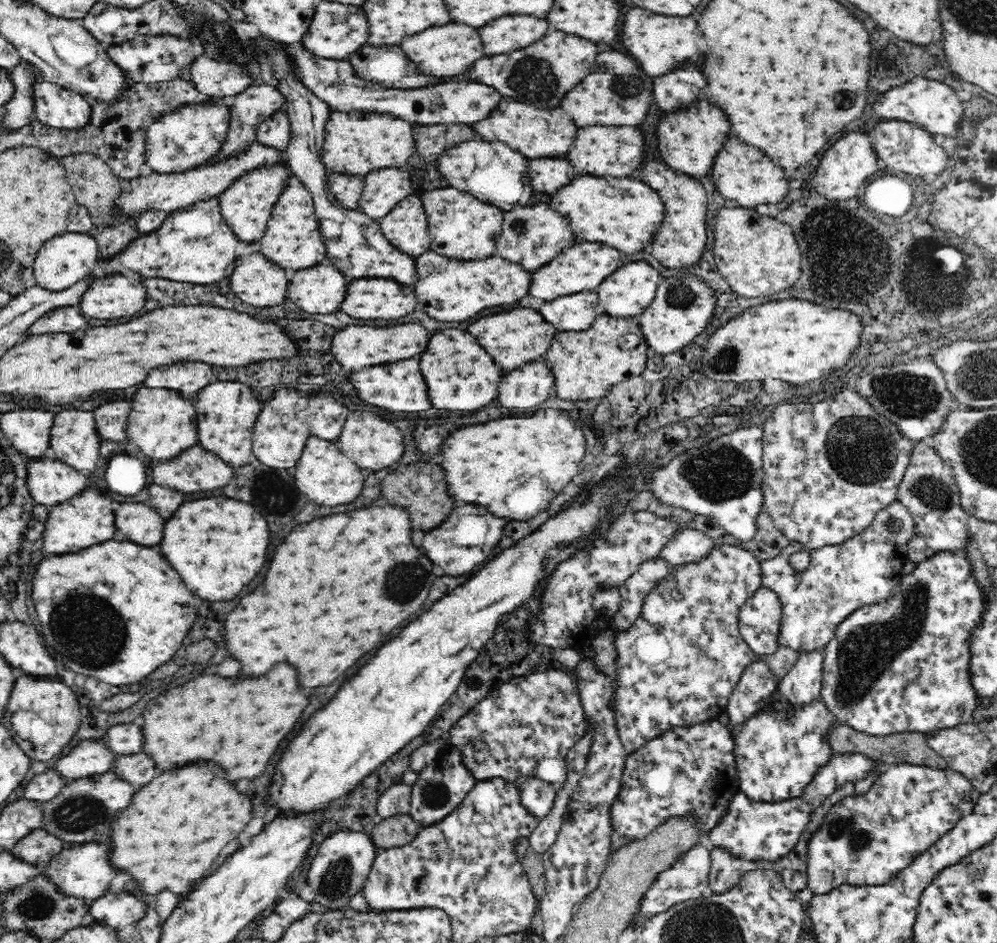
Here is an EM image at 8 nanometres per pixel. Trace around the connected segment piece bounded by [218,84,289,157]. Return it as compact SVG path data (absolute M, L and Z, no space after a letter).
M259 84L234 95L228 102L231 124L228 140L218 157L231 155L245 144L254 141L255 128L261 121L277 113L284 113L289 106L288 97L278 87Z

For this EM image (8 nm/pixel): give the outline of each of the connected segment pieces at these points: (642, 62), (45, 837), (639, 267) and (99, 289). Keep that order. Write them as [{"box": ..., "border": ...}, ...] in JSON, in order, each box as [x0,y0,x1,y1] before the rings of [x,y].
[{"box":[620,6,700,77],"border":[[[638,6],[626,10],[622,20],[622,32],[620,32],[620,40],[624,44],[626,54],[630,54],[634,61],[638,62],[639,68],[650,77],[668,74],[674,66],[678,66],[678,62],[694,56],[698,36],[700,36],[698,24],[692,16],[674,18],[666,14],[654,14]]]},{"box":[11,828,62,867],"border":[[[38,828],[21,838],[11,849],[12,856],[26,866],[42,867],[62,850],[61,840]]]},{"box":[598,262,660,316],"border":[[[626,262],[598,284],[600,304],[608,314],[636,316],[654,300],[660,274],[648,262]]]},{"box":[78,272,146,318],"border":[[[114,272],[100,278],[91,279],[92,288],[80,296],[78,310],[84,318],[116,318],[136,314],[144,302],[146,294],[142,284],[136,280],[138,273]]]}]

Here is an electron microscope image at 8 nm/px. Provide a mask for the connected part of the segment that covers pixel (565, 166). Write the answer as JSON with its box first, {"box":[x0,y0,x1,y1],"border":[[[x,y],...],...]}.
{"box":[530,158,574,193],"border":[[[534,158],[530,160],[531,189],[534,192],[550,193],[572,180],[574,168],[568,160],[560,158]]]}

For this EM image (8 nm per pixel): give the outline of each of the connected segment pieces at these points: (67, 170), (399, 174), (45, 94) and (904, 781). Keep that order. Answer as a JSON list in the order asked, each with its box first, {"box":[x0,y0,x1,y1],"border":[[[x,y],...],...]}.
[{"box":[55,153,122,226],"border":[[[92,153],[67,154],[55,157],[56,162],[63,168],[66,180],[70,185],[71,191],[75,194],[75,200],[86,206],[95,220],[100,219],[107,226],[112,224],[113,218],[109,218],[109,208],[114,197],[122,188],[119,179],[113,170],[100,158]]]},{"box":[360,167,414,221],"border":[[[392,167],[371,170],[363,179],[360,212],[376,221],[388,214],[397,202],[414,192],[414,183],[406,168]]]},{"box":[34,81,93,130],"border":[[[42,81],[36,85],[34,112],[37,120],[60,130],[92,126],[93,102],[65,86]]]},{"box":[806,762,980,895],"border":[[[912,762],[887,765],[875,783],[864,792],[834,801],[822,815],[818,826],[807,840],[806,884],[813,895],[828,894],[841,884],[874,885],[890,882],[939,838],[948,834],[957,822],[972,812],[980,792],[974,790],[967,778],[950,768],[934,770]]]}]

